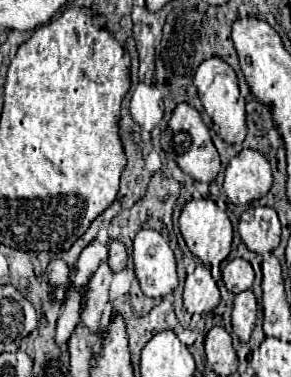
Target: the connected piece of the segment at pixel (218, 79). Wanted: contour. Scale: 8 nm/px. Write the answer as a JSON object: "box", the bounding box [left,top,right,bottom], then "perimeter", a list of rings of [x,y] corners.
{"box":[193,56,247,144],"perimeter":[[[213,56],[213,58],[207,58],[199,64],[195,78],[193,78],[193,84],[197,86],[197,92],[199,92],[199,98],[203,102],[205,112],[213,118],[213,122],[217,126],[217,134],[229,144],[243,142],[243,138],[247,134],[245,104],[239,104],[239,86],[237,86],[235,70],[225,60]]]}

